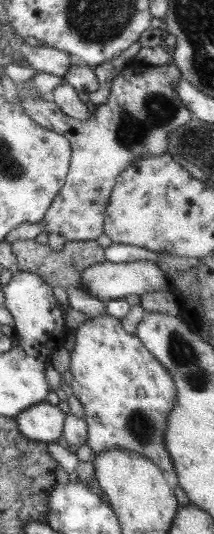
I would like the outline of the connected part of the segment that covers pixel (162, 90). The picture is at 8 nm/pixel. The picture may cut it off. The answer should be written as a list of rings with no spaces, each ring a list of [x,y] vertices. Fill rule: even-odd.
[[[128,63],[127,66],[110,83],[109,94],[105,104],[96,102],[95,111],[87,116],[85,121],[75,121],[72,117],[62,114],[58,105],[52,101],[20,101],[24,111],[29,114],[35,124],[70,141],[70,163],[66,181],[58,191],[57,197],[51,203],[50,209],[43,217],[43,232],[56,233],[65,241],[89,241],[103,234],[105,229],[105,214],[107,203],[110,202],[111,190],[118,181],[120,174],[134,161],[155,157],[167,153],[169,136],[177,128],[186,126],[191,115],[190,109],[179,100],[175,87],[178,86],[181,73],[175,65],[169,63],[160,67],[152,64]]]

